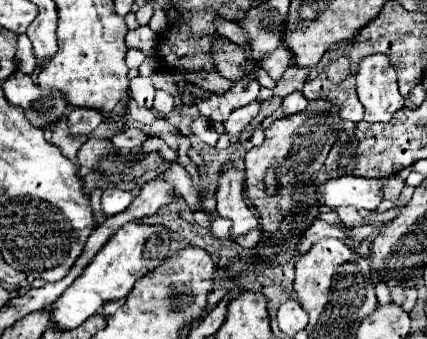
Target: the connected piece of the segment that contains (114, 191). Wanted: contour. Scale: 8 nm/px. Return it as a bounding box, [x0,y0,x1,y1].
[101,188,131,216]

